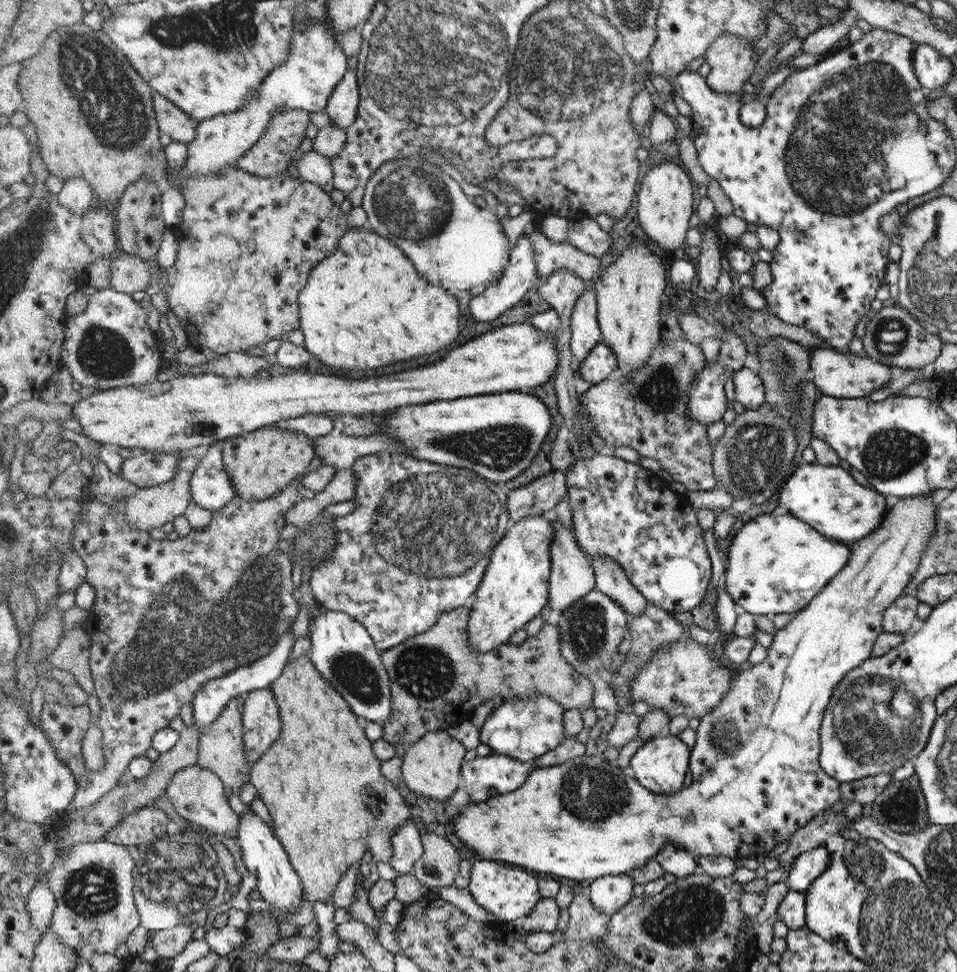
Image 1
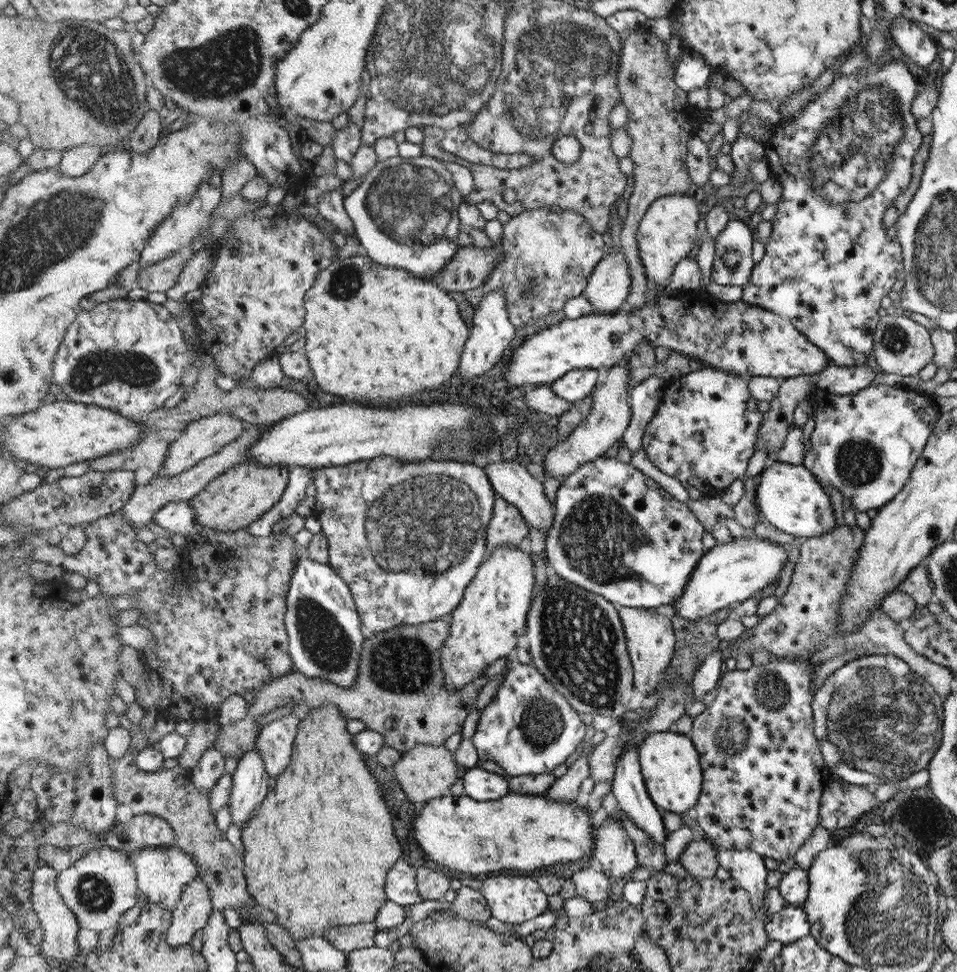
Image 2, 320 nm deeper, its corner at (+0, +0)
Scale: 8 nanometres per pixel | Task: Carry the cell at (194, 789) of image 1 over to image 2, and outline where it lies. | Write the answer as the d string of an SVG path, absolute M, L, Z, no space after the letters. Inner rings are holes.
M216 746L209 748L202 757L200 764L193 768L193 779L198 790L211 793L226 772L227 756Z

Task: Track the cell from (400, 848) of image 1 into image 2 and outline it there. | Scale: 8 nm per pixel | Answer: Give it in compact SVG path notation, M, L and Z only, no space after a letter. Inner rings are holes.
M407 862L396 864L386 878L387 900L403 908L424 901L419 894L416 874L416 868Z

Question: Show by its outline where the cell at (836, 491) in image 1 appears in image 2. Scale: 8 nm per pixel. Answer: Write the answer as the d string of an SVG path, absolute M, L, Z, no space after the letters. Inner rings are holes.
M779 461L763 469L756 482L755 503L760 516L764 516L778 530L795 537L812 538L822 536L839 526L832 515L829 493L811 469L803 464L795 465Z

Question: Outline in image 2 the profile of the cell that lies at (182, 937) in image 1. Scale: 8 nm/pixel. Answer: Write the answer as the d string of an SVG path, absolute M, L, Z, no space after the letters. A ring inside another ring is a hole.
M198 877L185 888L180 903L173 910L174 919L168 931L168 942L177 947L190 945L196 932L206 929L215 911L208 881Z

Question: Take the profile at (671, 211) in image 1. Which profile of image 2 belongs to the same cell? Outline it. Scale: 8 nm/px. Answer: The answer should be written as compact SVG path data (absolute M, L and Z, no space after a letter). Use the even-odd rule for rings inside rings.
M688 194L662 196L648 207L638 228L639 255L648 281L651 280L664 290L667 289L675 267L694 248L698 220L700 220L698 206L694 198L688 198Z

